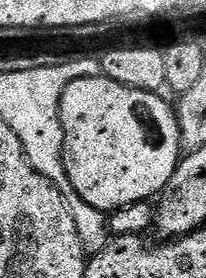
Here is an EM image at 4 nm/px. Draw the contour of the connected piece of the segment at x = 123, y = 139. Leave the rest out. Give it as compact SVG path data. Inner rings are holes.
M103 75L74 79L62 91L66 175L90 207L108 215L139 201L151 202L170 183L182 160L182 134L177 110L162 98L160 93L126 87Z

